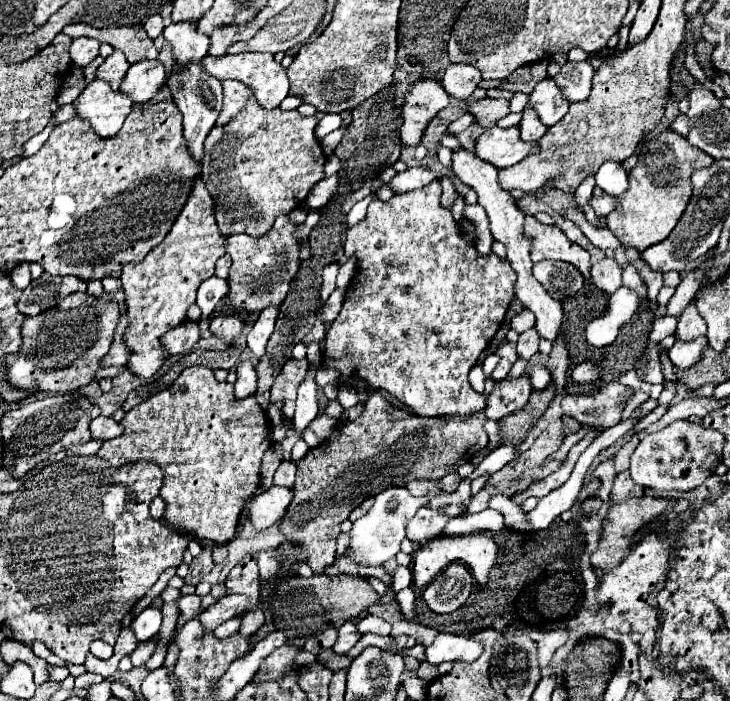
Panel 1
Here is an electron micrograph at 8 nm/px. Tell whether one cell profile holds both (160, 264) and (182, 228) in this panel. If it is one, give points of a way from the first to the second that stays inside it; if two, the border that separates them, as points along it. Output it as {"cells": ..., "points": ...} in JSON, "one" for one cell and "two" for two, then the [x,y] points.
{"cells":"one","points":[[175,247]]}

